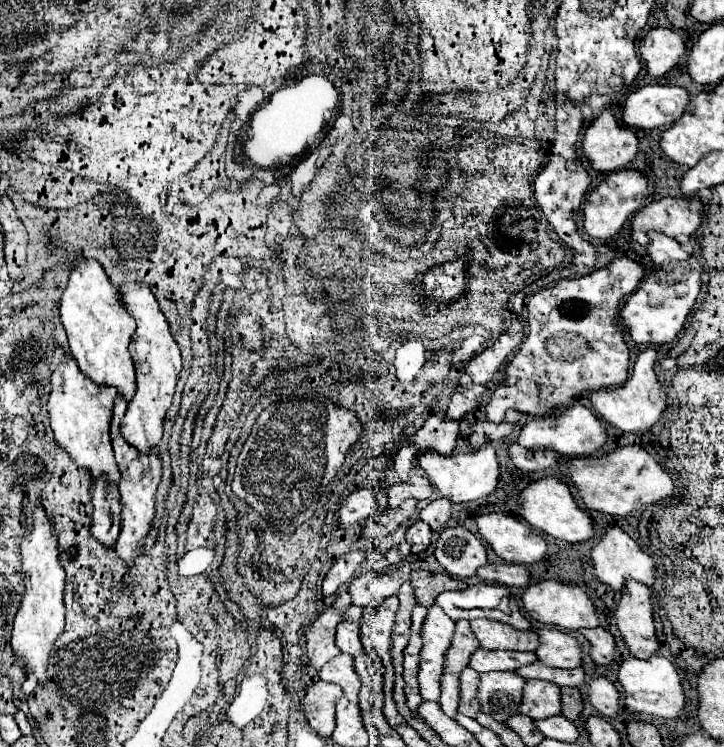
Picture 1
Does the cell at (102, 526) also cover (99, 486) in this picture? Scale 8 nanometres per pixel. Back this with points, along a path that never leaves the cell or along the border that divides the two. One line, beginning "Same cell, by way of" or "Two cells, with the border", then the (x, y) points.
Same cell, by way of (101, 508)

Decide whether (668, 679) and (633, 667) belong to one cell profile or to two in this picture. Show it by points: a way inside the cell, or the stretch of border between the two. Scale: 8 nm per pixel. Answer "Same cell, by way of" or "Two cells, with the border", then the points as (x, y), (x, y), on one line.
Same cell, by way of (651, 674)

